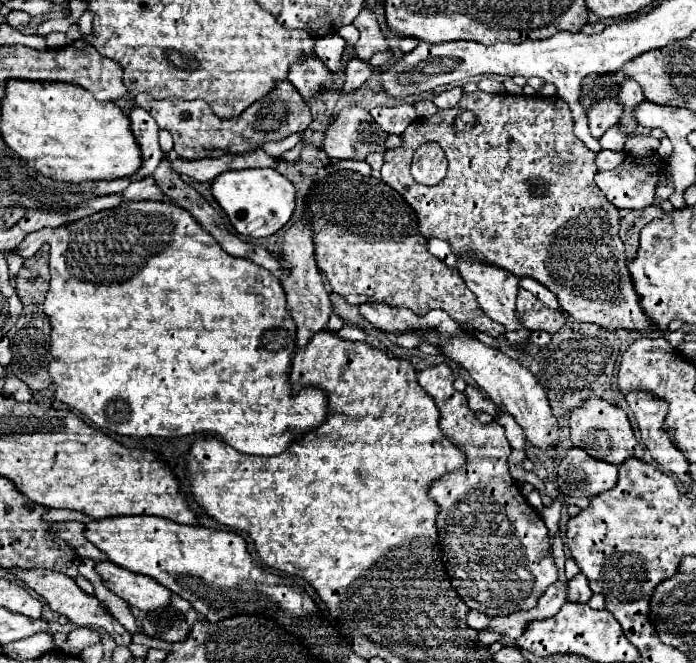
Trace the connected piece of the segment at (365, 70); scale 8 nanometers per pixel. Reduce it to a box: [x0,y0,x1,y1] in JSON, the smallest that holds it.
[340,59,374,93]

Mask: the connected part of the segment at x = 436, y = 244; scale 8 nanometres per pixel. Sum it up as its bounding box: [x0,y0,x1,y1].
[428,239,456,267]

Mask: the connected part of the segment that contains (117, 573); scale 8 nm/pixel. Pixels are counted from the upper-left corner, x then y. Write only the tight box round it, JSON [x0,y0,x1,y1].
[94,561,170,611]

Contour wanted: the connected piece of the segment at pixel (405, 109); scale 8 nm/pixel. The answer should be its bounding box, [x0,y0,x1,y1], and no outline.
[370,105,416,135]

